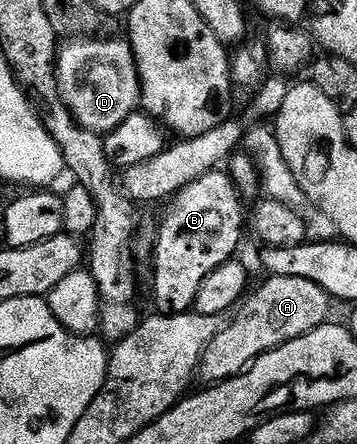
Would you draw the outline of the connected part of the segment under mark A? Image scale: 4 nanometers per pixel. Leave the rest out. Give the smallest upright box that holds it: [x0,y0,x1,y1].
[197,275,332,386]

